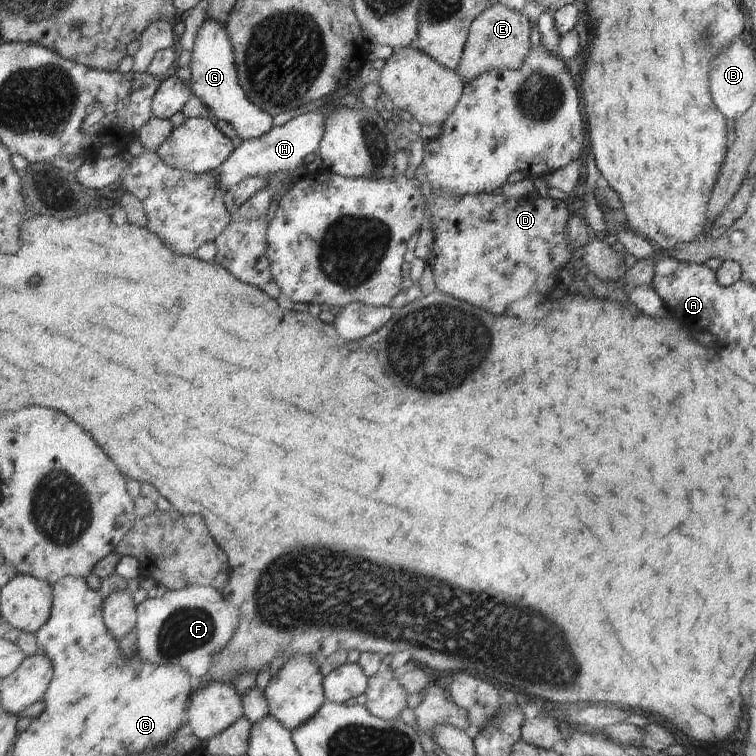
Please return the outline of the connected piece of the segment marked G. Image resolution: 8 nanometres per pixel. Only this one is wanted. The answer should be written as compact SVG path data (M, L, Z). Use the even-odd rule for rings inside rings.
M204 19L194 39L189 66L192 94L199 97L217 119L232 124L242 140L259 138L273 128L271 114L251 102L246 90L243 90L239 80L234 46L228 28L222 22L217 19Z

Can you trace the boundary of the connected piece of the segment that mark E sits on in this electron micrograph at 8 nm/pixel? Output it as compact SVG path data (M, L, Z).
M495 3L480 14L471 25L463 58L456 71L461 75L465 84L473 82L490 70L518 71L531 51L531 13L527 10L515 11L503 4Z

